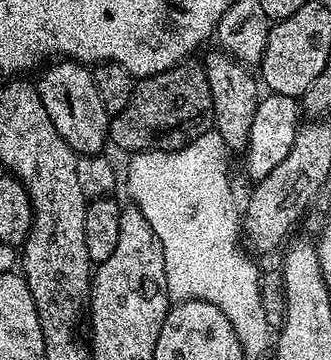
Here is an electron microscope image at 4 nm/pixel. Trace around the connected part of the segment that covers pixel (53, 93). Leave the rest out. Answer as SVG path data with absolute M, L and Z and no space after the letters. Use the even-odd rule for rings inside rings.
M57 59L46 64L40 73L41 78L36 78L35 84L43 99L43 107L47 107L47 115L51 123L55 123L55 131L63 135L63 139L72 147L74 153L100 154L104 150L101 148L109 141L111 114L103 107L103 99L99 99L93 69L80 61Z

